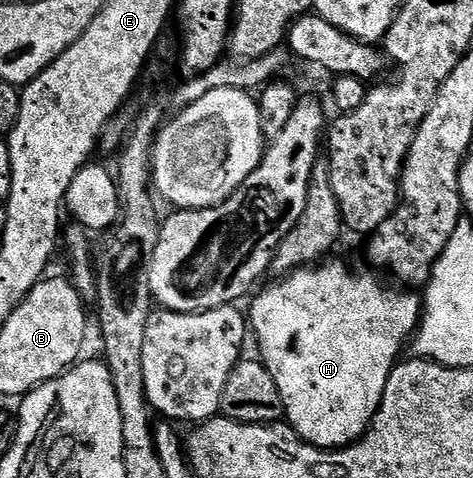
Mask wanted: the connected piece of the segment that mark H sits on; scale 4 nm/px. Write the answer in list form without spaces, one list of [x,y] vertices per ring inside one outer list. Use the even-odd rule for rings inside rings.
[[[328,262],[302,267],[266,288],[252,303],[250,331],[256,334],[259,358],[278,385],[288,426],[310,445],[335,449],[350,446],[371,427],[386,381],[401,358],[400,350],[419,328],[422,299],[411,295],[411,290],[387,287],[372,275],[352,275],[344,263]]]

